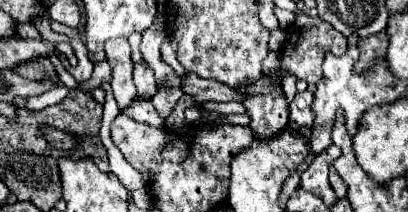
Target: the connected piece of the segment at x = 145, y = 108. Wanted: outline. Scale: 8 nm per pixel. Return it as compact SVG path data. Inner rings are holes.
M143 99L131 103L131 107L123 109L123 115L135 119L137 123L147 123L147 125L151 125L151 127L161 127L161 125L165 123L165 121L159 117L159 113L155 111L153 103L151 103L151 101L143 101Z

